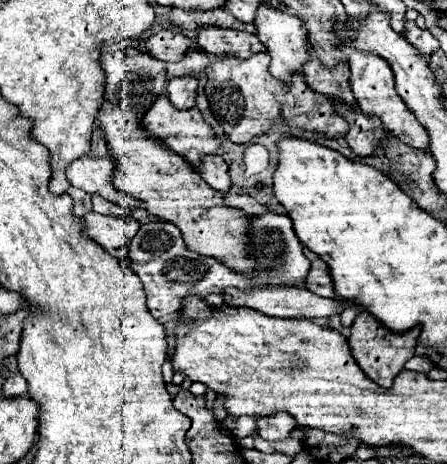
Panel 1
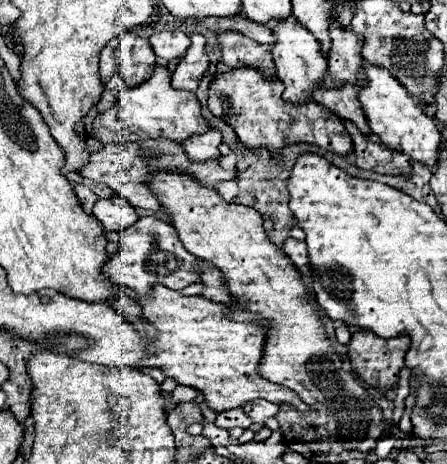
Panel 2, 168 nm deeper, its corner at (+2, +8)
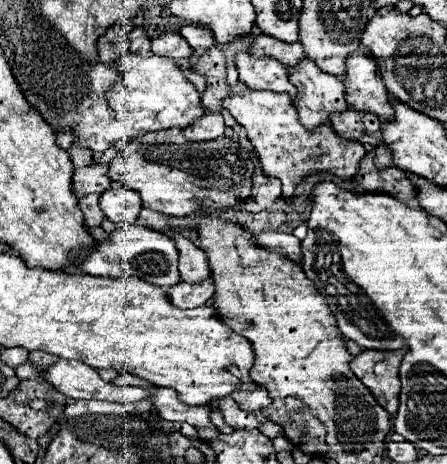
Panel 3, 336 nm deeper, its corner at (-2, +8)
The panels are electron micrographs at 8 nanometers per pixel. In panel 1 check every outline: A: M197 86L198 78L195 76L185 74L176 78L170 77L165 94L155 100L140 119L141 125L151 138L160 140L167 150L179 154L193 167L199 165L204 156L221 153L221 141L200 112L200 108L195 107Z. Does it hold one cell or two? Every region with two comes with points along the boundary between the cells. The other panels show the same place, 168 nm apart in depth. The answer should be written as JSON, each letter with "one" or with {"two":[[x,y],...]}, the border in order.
{"A":{"two":[[166,94],[166,97],[177,108],[194,107]]}}

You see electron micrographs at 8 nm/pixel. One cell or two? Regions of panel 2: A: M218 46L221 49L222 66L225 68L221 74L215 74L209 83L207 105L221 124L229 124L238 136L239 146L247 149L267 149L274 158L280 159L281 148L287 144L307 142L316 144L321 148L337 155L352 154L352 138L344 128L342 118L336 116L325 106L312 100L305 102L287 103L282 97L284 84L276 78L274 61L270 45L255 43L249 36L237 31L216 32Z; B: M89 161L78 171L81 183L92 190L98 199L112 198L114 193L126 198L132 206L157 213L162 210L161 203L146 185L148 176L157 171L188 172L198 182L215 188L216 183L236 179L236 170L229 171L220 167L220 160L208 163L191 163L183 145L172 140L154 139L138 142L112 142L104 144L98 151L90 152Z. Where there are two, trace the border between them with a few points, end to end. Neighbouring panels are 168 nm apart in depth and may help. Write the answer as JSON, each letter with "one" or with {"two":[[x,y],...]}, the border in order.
{"A":{"two":[[225,69],[241,65],[253,65],[261,69],[268,76],[275,77]]},"B":{"two":[[80,178],[84,177],[96,182],[105,183],[114,192]]}}

